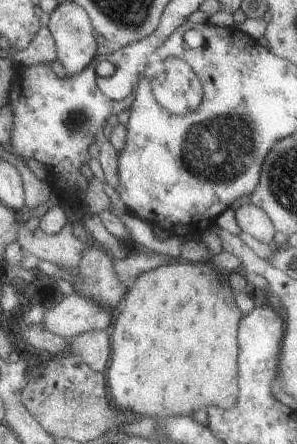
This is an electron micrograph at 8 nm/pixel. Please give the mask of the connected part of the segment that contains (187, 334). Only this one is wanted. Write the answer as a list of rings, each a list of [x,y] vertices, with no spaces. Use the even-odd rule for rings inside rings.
[[[177,262],[141,273],[114,310],[110,361],[105,369],[110,401],[123,411],[164,419],[191,416],[195,410],[235,406],[238,385],[238,326],[242,317],[223,273],[211,264]]]

